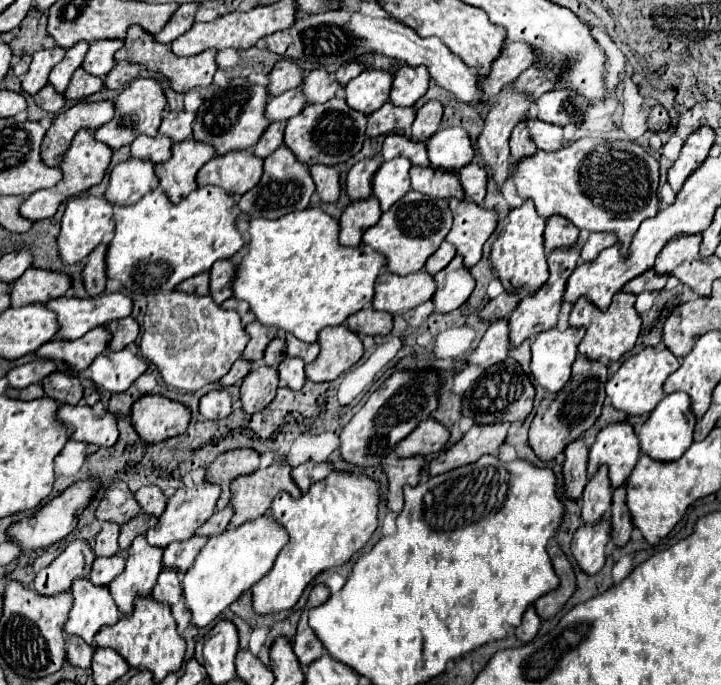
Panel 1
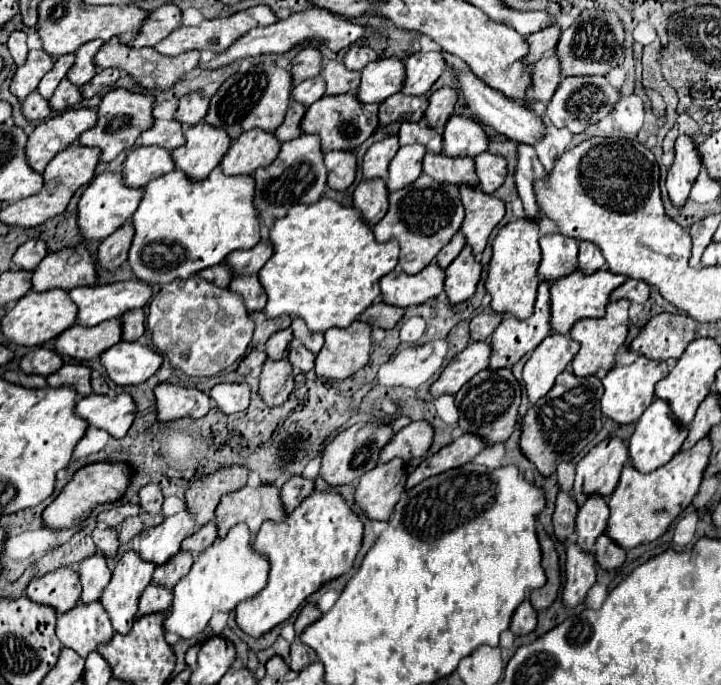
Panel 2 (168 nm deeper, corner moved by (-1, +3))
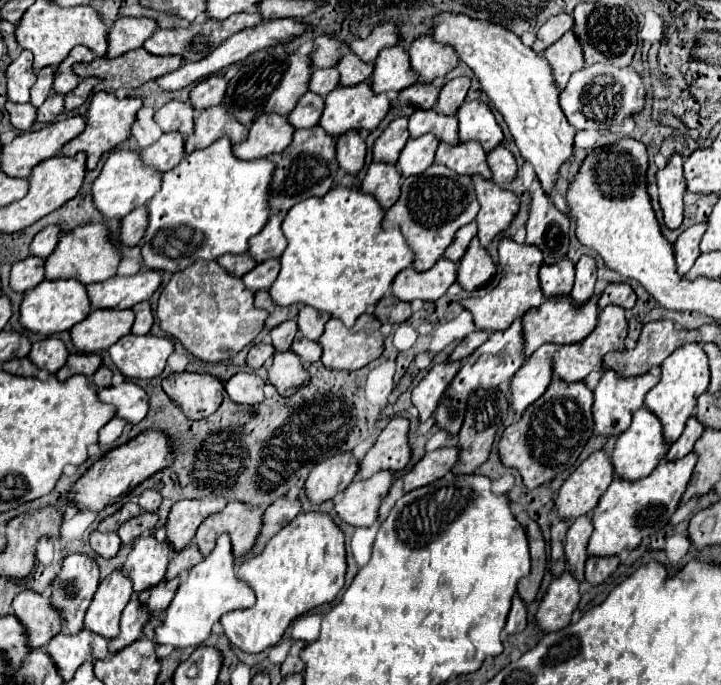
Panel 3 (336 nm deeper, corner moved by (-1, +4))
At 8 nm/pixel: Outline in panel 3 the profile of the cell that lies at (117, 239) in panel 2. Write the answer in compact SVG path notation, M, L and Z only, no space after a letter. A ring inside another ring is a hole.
M146 206L136 208L130 216L124 216L120 228L120 242L124 246L136 246L146 232Z

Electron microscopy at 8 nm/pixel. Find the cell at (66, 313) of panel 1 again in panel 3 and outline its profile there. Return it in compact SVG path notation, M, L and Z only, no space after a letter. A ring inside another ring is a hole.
M138 272L134 276L114 276L104 282L94 282L86 286L90 304L94 310L102 308L132 308L138 302L148 300L162 284L160 272Z

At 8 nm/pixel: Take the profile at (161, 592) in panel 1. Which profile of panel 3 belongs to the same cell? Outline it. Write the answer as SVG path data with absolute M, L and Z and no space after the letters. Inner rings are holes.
M134 594L132 600L128 602L128 606L122 612L120 634L114 640L108 642L108 652L116 654L122 648L126 648L128 644L132 644L140 636L140 632L142 632L142 628L144 628L144 624L148 620L150 620L150 616L146 614L146 610L142 608L142 604L138 602L138 594Z

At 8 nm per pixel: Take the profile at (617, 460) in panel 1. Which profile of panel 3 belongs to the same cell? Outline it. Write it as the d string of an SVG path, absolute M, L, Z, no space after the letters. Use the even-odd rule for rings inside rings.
M598 450L590 454L560 486L554 500L556 516L560 520L576 520L590 514L612 480L614 472L606 452Z

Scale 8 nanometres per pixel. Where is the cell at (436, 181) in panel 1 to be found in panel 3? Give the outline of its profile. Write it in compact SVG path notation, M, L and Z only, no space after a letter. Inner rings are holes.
M478 140L460 142L456 146L440 144L436 152L436 162L446 164L448 168L456 170L458 174L480 174L482 178L490 180L490 168L486 162L486 152L478 144Z

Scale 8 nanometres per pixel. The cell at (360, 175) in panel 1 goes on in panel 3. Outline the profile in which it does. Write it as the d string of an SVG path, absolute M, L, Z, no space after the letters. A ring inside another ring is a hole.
M396 118L390 122L390 126L382 132L382 136L374 144L374 160L380 162L396 162L402 148L406 146L410 138L408 132L408 118Z

